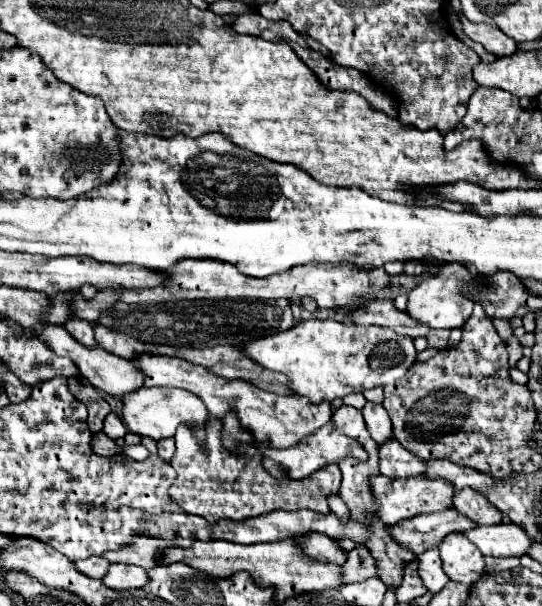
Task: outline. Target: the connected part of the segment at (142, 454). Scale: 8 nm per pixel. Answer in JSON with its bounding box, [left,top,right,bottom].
[121,445,149,461]

